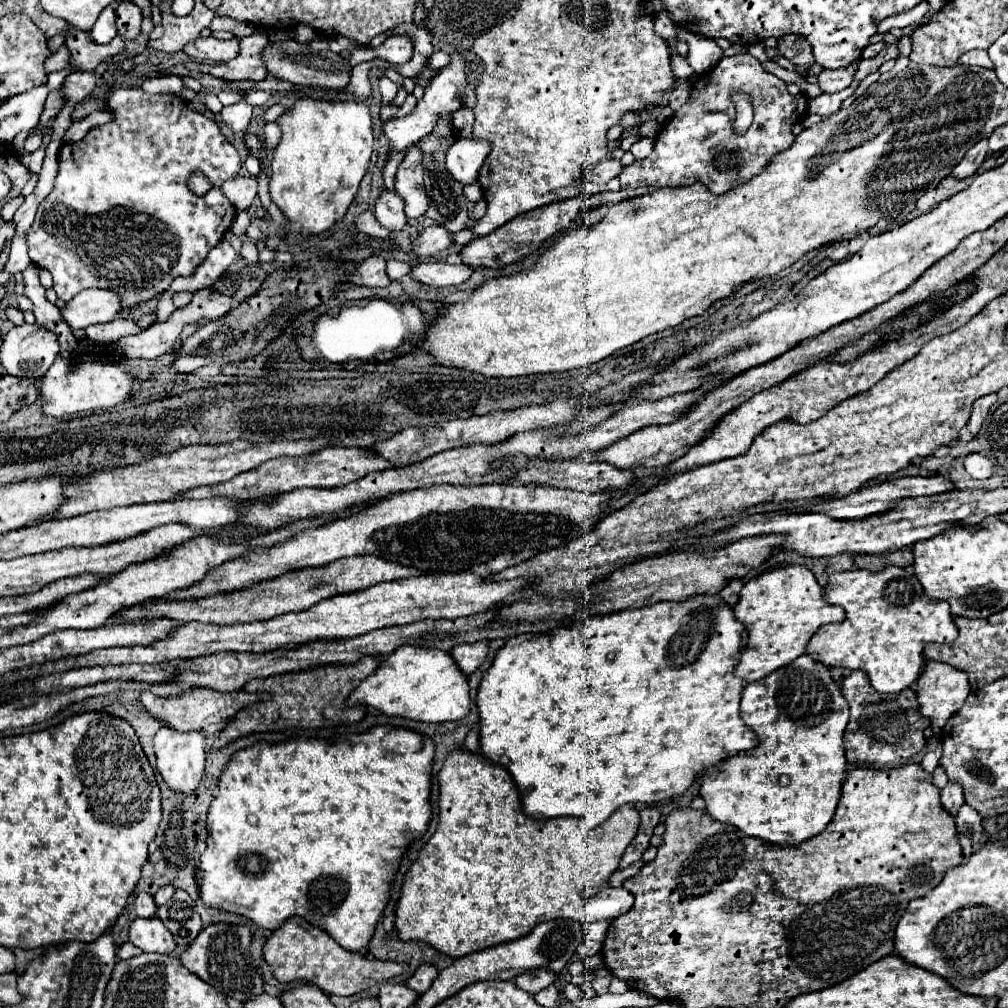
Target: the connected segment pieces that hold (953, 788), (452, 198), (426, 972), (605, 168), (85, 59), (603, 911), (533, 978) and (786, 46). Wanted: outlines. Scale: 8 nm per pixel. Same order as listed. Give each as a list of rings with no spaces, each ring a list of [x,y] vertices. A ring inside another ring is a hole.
[[[947,783],[945,789],[941,789],[941,805],[955,817],[959,807],[963,805],[963,793],[961,793],[961,787],[959,785],[953,785],[953,783]]]
[[[443,115],[435,129],[425,135],[417,145],[423,153],[423,167],[425,167],[425,189],[427,189],[427,197],[429,197],[429,209],[427,209],[427,217],[433,219],[437,225],[443,225],[449,233],[457,233],[457,231],[463,231],[467,229],[467,219],[469,219],[469,209],[467,209],[467,199],[463,195],[463,183],[455,181],[447,167],[445,167],[445,155],[447,155],[447,149],[457,141],[457,131],[451,123],[451,115]]]
[[[423,963],[405,985],[421,995],[421,993],[425,993],[431,987],[431,983],[435,981],[435,977],[437,977],[437,969],[433,969],[433,965]]]
[[[605,159],[601,163],[597,163],[591,171],[589,171],[589,179],[597,185],[605,185],[609,183],[613,177],[617,177],[621,173],[621,163],[615,159]]]
[[[77,29],[67,33],[65,45],[69,47],[71,57],[73,57],[71,65],[79,67],[79,71],[93,71],[99,63],[107,61],[109,57],[121,55],[123,47],[125,47],[125,43],[119,35],[107,45],[95,45],[93,41],[89,41],[85,31],[77,31]]]
[[[605,887],[585,901],[591,921],[613,921],[633,907],[633,895],[623,887]]]
[[[529,971],[529,973],[525,973],[525,975],[521,975],[519,979],[515,979],[515,985],[517,987],[521,987],[523,991],[527,991],[529,995],[535,995],[535,993],[539,993],[541,989],[545,989],[545,987],[549,987],[551,983],[555,981],[555,977],[549,973],[549,971]]]
[[[789,35],[789,37],[779,39],[777,51],[779,51],[779,55],[787,57],[787,59],[797,67],[797,73],[803,75],[803,77],[805,77],[807,71],[815,65],[815,57],[813,57],[811,45],[809,45],[803,37]]]

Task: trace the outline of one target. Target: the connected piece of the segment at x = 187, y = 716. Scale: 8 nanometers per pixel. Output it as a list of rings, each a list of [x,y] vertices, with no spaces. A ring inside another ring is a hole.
[[[193,689],[193,693],[185,693],[185,697],[169,697],[169,701],[161,701],[161,697],[153,697],[149,691],[139,693],[139,703],[141,707],[159,721],[165,721],[167,727],[179,731],[179,733],[189,733],[189,731],[201,731],[207,725],[227,721],[235,717],[237,711],[243,707],[257,703],[259,697],[257,693],[245,693],[245,691],[233,691],[233,693],[209,693],[209,689]]]

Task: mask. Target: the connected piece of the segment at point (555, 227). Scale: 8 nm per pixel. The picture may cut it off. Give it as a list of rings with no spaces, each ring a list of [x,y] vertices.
[[[601,195],[593,197],[593,199],[583,199],[583,197],[573,197],[573,199],[565,199],[541,209],[533,209],[521,217],[515,217],[513,221],[505,223],[501,229],[485,235],[485,237],[475,237],[473,241],[469,241],[463,249],[461,249],[461,261],[469,267],[503,267],[503,265],[511,265],[523,257],[527,257],[529,253],[533,253],[535,249],[541,247],[543,241],[547,241],[549,237],[553,237],[559,231],[569,229],[571,225],[575,225],[581,215],[591,213],[593,205],[599,201]]]

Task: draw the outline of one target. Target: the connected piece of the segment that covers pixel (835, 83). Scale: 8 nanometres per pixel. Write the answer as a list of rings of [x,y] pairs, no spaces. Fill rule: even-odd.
[[[857,57],[849,67],[843,67],[843,69],[825,69],[819,73],[819,87],[827,93],[837,93],[837,91],[843,91],[851,85],[853,81],[853,75],[857,71],[857,65],[859,65],[861,57]]]

